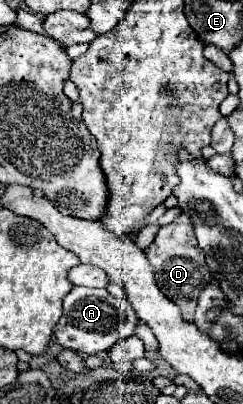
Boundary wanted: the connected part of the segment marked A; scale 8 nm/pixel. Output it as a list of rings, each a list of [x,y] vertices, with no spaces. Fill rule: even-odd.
[[[72,287],[72,291],[64,297],[64,313],[58,321],[58,327],[54,327],[54,337],[66,349],[94,355],[112,349],[120,339],[136,335],[138,325],[140,319],[128,299],[118,299],[108,289]]]

